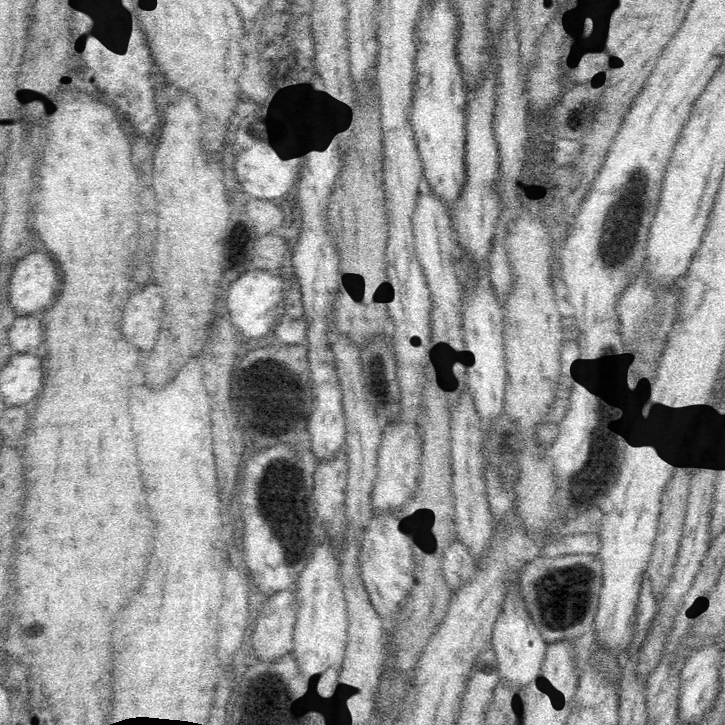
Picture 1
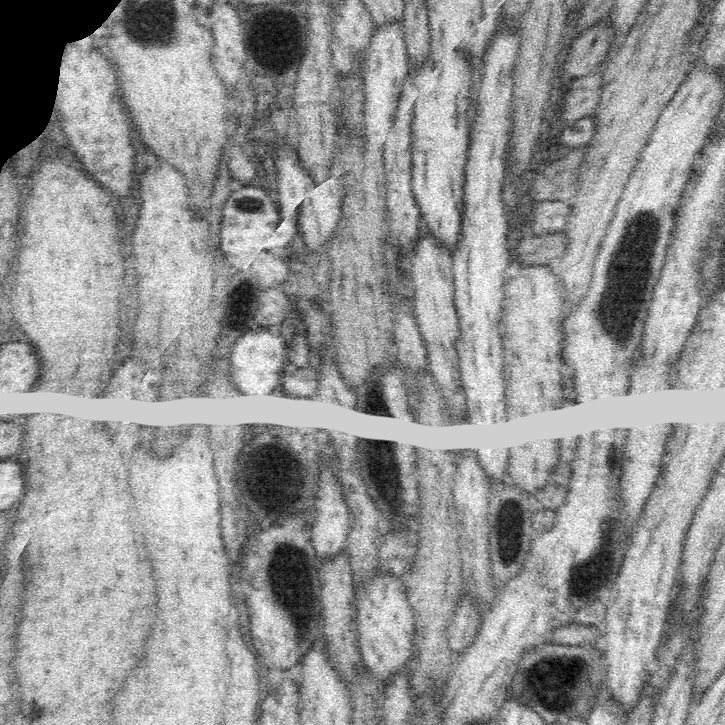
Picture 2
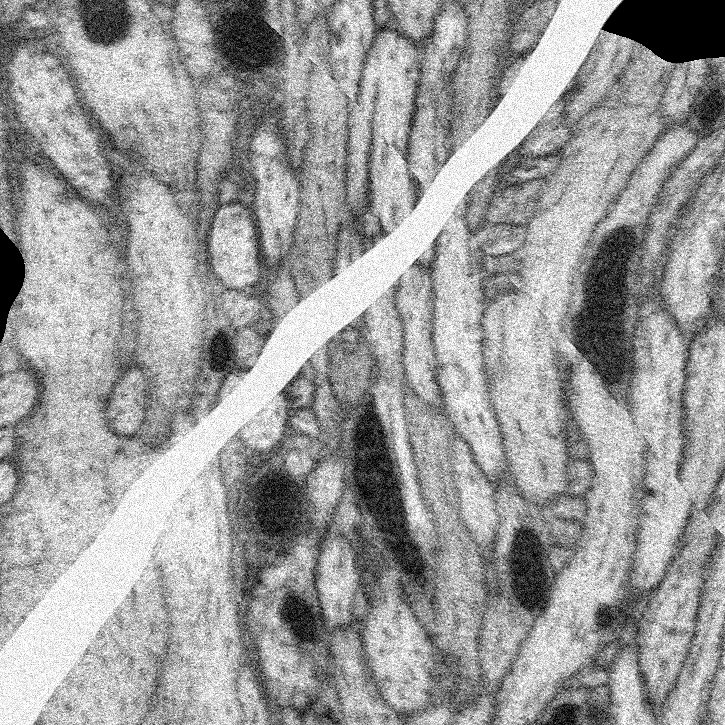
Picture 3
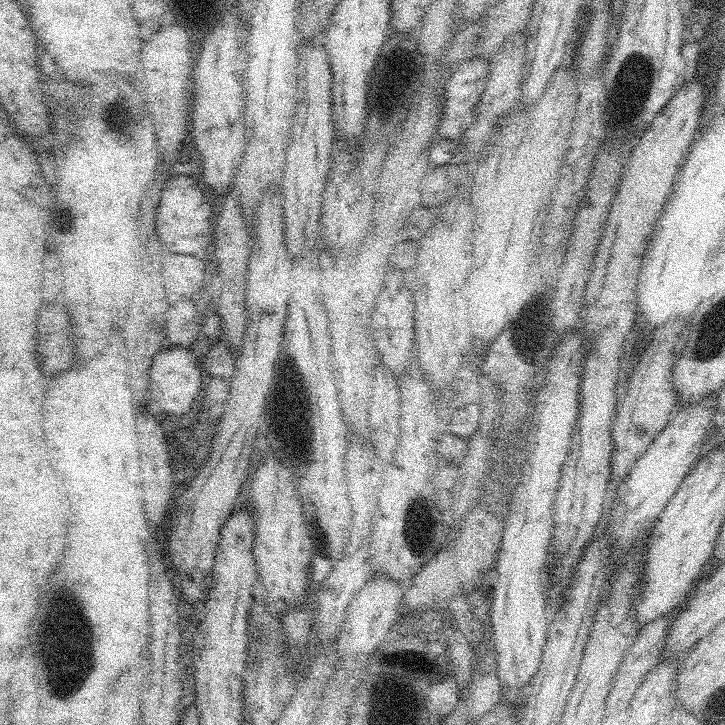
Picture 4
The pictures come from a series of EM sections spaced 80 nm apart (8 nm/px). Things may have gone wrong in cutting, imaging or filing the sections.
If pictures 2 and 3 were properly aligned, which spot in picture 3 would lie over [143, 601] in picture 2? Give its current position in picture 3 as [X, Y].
[158, 651]

